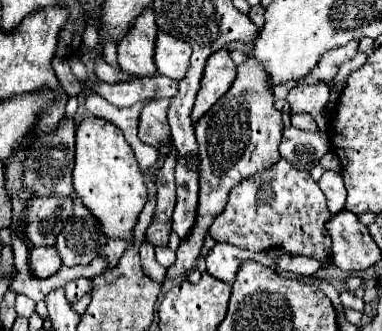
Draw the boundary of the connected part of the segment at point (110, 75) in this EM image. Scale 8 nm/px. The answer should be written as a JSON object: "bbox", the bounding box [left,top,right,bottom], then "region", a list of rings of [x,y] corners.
{"bbox":[96,57,128,83],"region":[[[96,57],[96,75],[106,83],[122,83],[128,79],[128,75],[124,71],[110,67],[102,57]]]}

